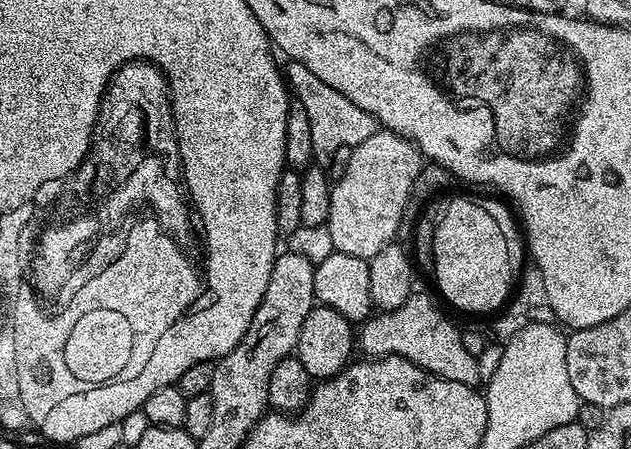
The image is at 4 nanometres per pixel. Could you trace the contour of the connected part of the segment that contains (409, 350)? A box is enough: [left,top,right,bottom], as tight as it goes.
[357,292,480,387]

